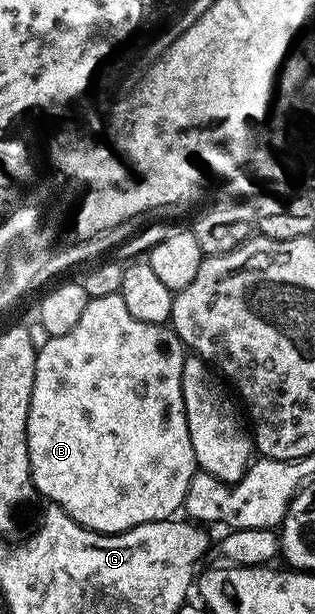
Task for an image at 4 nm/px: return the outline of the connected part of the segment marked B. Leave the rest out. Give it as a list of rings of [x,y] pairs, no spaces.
[[[116,293],[102,298],[90,298],[87,308],[83,308],[83,316],[79,316],[79,321],[75,323],[75,328],[71,328],[71,332],[63,332],[63,336],[49,336],[44,340],[46,342],[40,343],[35,360],[35,384],[31,388],[31,404],[25,429],[34,491],[49,498],[45,500],[52,505],[63,507],[80,526],[100,534],[122,534],[124,530],[130,530],[139,524],[172,519],[176,515],[173,513],[184,507],[187,488],[199,470],[191,436],[188,434],[181,387],[181,373],[187,351],[177,335],[168,325],[156,326],[150,322],[135,320],[135,316],[127,312],[127,304],[123,304],[120,293]]]

